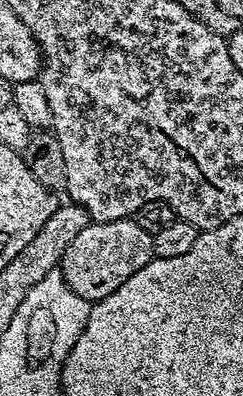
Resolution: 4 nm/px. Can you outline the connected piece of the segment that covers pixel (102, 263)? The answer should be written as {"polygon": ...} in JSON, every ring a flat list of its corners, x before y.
{"polygon":[[136,218,107,221,106,223,90,223,79,233,75,233,75,241,67,245,59,264,63,281,71,289,71,293,79,293,79,297,95,304,103,297,115,293,131,273,139,273,143,265,154,258,153,236,137,223]]}

